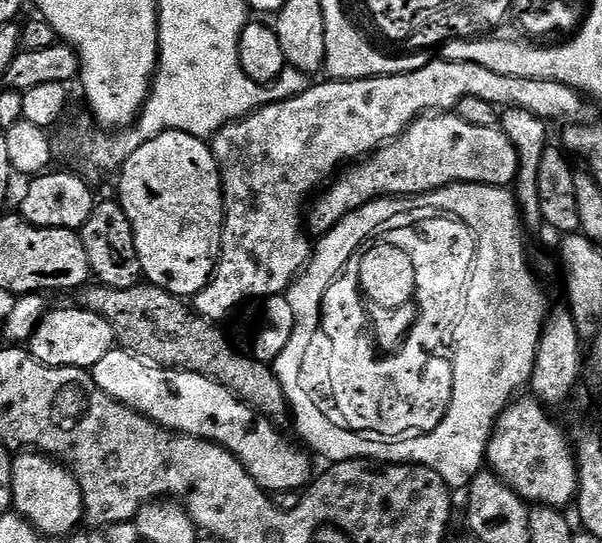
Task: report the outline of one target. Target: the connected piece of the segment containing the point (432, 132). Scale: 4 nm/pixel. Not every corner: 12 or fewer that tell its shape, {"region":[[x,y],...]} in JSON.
{"region":[[427,114],[309,205],[321,238],[379,198],[510,186],[501,127]]}

